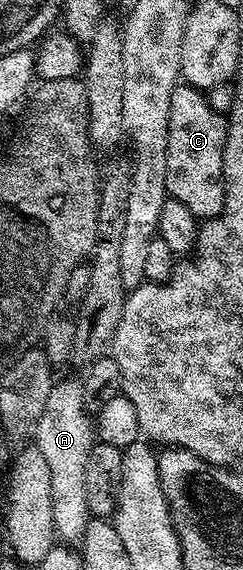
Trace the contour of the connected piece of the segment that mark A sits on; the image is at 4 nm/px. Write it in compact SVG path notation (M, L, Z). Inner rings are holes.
M64 381L53 384L46 399L46 407L36 425L35 448L42 451L46 467L50 467L52 480L52 510L57 538L64 543L79 543L90 520L90 510L86 499L84 476L86 463L94 444L94 425L84 407L84 390L81 382ZM64 540L64 541L63 541Z

